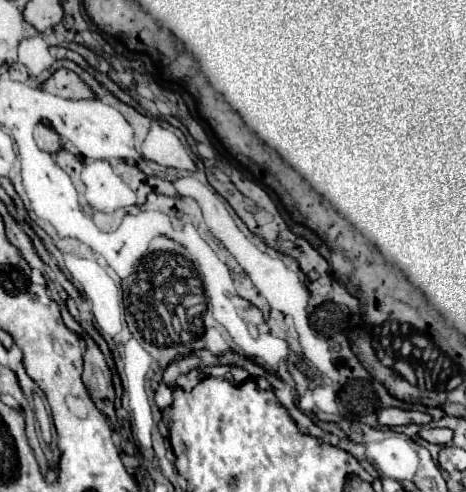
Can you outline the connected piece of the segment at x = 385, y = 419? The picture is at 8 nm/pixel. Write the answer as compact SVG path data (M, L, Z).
M383 408L379 412L379 424L383 426L399 426L399 424L429 424L431 416L419 410L403 410L403 408Z

